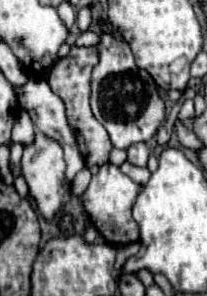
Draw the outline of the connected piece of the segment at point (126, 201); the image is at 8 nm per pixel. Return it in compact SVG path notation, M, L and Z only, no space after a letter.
M102 164L98 174L92 176L90 186L86 188L86 192L82 194L82 204L84 210L88 212L92 224L98 228L98 232L104 236L106 242L110 242L112 246L120 246L120 244L128 244L136 240L136 220L132 218L132 204L136 200L136 196L140 194L142 186L136 184L130 176L122 174L118 166L114 164Z

